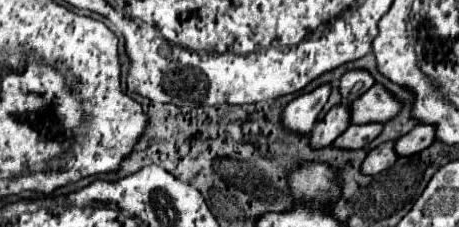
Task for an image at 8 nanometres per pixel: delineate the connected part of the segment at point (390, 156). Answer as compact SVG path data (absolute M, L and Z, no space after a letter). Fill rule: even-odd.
M385 142L385 144L373 148L367 154L367 158L363 160L363 164L361 164L363 174L369 174L371 176L371 174L379 174L379 172L387 170L397 160L397 154L393 150L393 144L395 142Z

